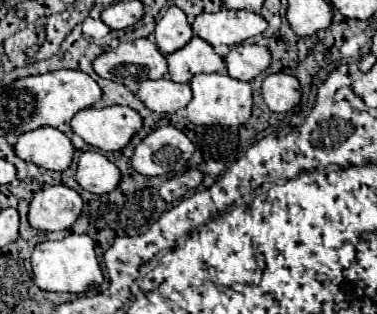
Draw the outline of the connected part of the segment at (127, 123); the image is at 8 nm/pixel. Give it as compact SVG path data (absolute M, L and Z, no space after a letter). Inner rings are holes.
M87 107L71 119L71 129L91 147L119 151L141 129L141 117L129 107Z

